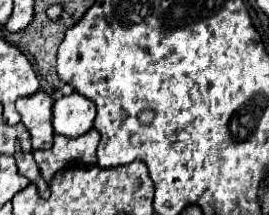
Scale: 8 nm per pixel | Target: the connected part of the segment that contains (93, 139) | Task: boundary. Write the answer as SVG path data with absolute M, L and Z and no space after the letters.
M91 128L87 134L79 138L63 138L55 134L55 142L51 150L35 150L35 162L41 170L41 176L49 182L55 172L69 168L69 166L85 166L97 164L97 144L99 132Z

